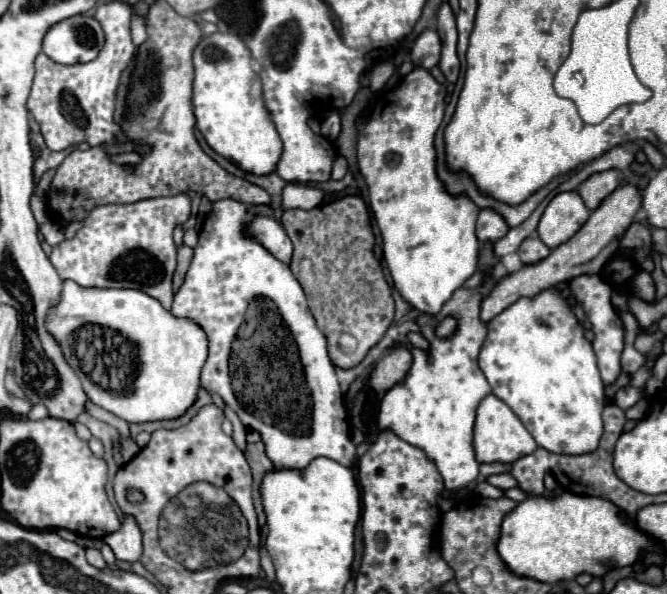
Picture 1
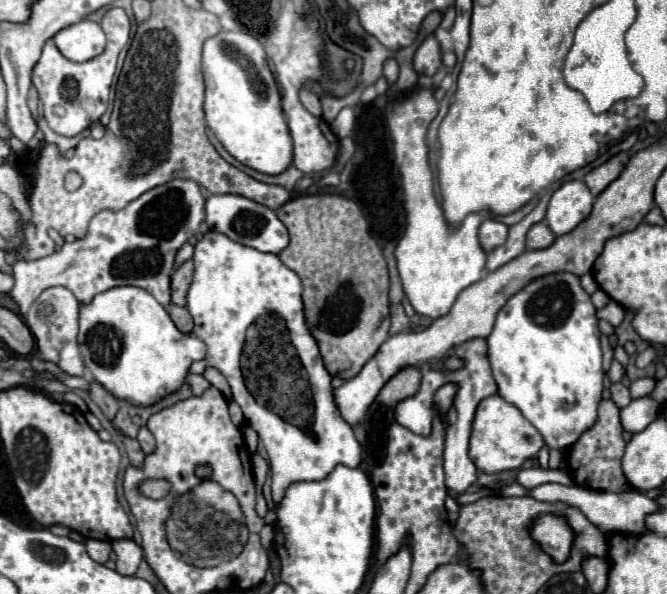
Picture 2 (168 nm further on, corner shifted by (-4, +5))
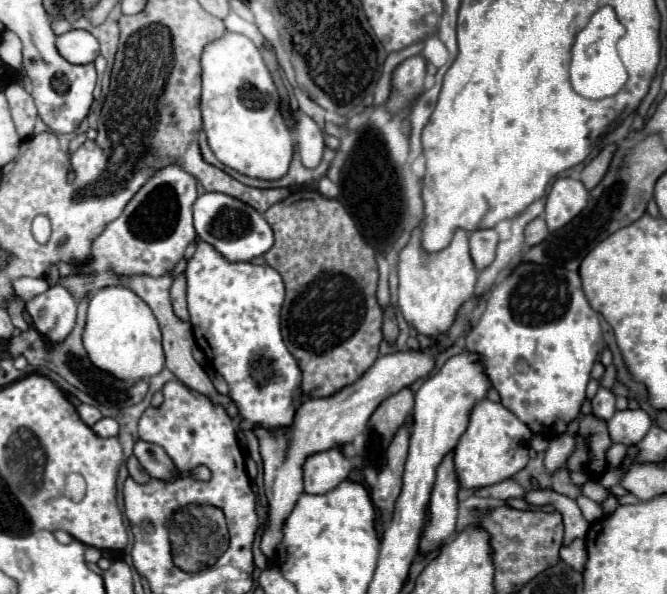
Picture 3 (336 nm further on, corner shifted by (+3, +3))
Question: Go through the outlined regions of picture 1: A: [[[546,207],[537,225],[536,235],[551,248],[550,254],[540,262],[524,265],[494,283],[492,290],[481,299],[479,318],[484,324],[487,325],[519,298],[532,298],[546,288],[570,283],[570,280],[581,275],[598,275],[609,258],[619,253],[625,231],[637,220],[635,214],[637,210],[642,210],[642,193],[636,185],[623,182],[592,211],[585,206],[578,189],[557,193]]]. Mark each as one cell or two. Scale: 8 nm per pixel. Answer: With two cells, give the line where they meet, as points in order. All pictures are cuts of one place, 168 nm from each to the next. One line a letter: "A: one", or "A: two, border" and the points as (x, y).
A: two, border (590, 211), (586, 220), (568, 239), (551, 249)

